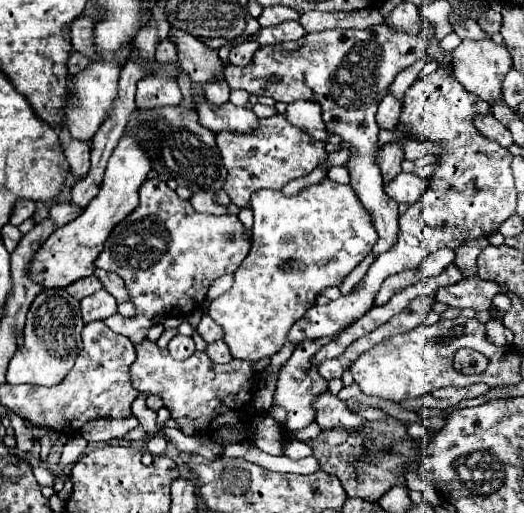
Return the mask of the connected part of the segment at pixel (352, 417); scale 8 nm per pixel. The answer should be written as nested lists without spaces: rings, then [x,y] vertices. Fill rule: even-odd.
[[[323,392],[321,396],[317,396],[317,400],[313,400],[313,408],[317,408],[317,424],[323,430],[331,430],[337,426],[355,430],[365,424],[361,416],[357,416],[355,412],[349,412],[345,408],[345,402],[333,396],[331,392]]]

